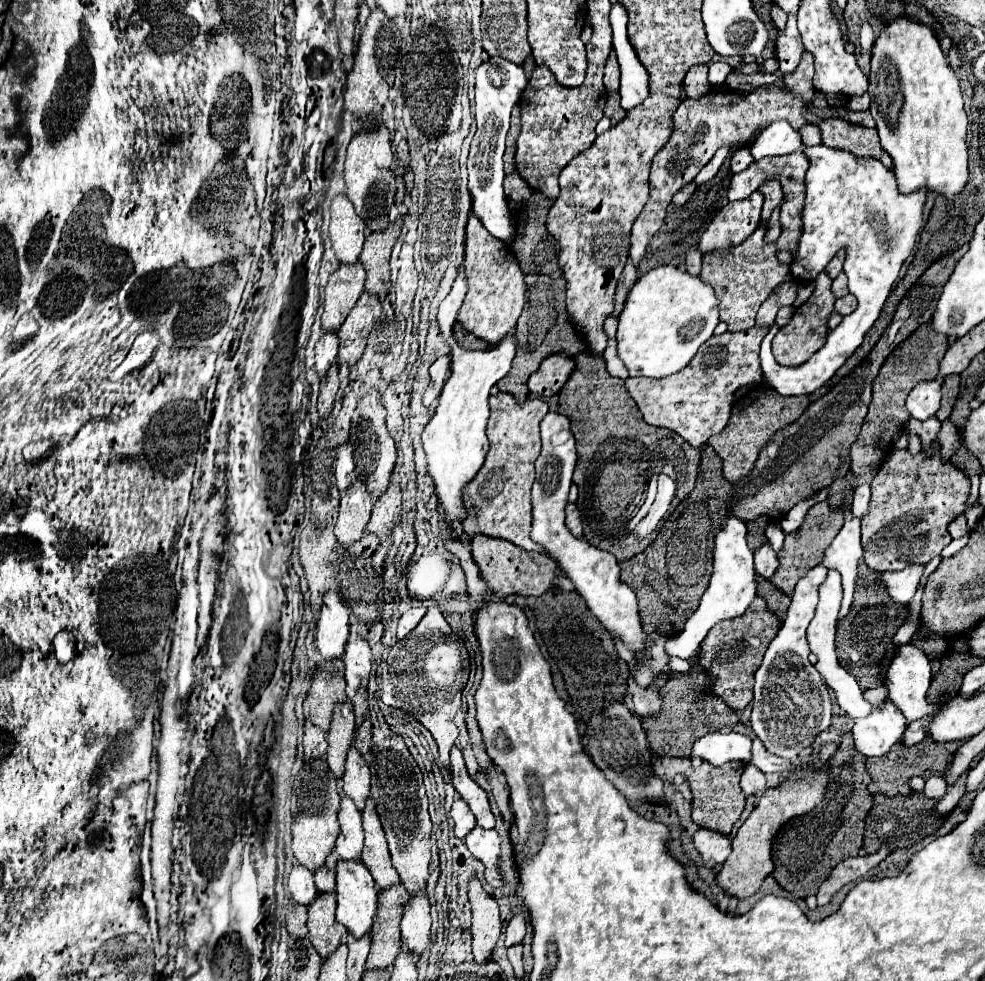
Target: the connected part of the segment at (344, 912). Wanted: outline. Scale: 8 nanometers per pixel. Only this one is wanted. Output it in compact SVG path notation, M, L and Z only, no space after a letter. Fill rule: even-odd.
M338 862L336 896L336 922L346 926L354 938L368 934L378 910L378 890L362 862Z

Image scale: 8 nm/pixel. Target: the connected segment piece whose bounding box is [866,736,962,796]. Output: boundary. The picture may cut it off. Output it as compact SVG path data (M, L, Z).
M926 736L926 740L922 740L920 744L914 744L914 746L906 746L904 742L894 744L894 748L890 748L888 754L884 754L880 758L866 760L866 770L872 776L872 782L868 784L868 792L870 794L886 794L886 796L896 796L896 794L908 796L912 792L908 786L908 780L912 776L922 776L926 770L946 772L952 764L952 756L956 754L956 750L960 746L962 746L962 740L942 744L942 742L932 740L930 736Z

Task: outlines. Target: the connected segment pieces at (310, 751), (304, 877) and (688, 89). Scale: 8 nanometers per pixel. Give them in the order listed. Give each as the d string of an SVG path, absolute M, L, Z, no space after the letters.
M306 720L306 730L304 730L302 744L304 744L306 758L324 758L324 754L326 754L326 736L320 728L316 728L308 720Z
M300 864L292 868L290 878L288 878L288 888L290 888L292 898L302 906L308 906L318 896L318 890L314 886L314 874L302 868Z
M698 64L698 66L692 66L686 72L686 78L684 78L684 92L686 92L686 96L688 98L700 98L708 90L710 90L710 84L708 84L708 65Z

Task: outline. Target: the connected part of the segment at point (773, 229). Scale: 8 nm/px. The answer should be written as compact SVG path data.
M780 206L776 208L770 217L770 228L767 230L765 234L765 242L766 243L775 243L780 234L781 234L781 225L779 222L779 216L780 216Z

